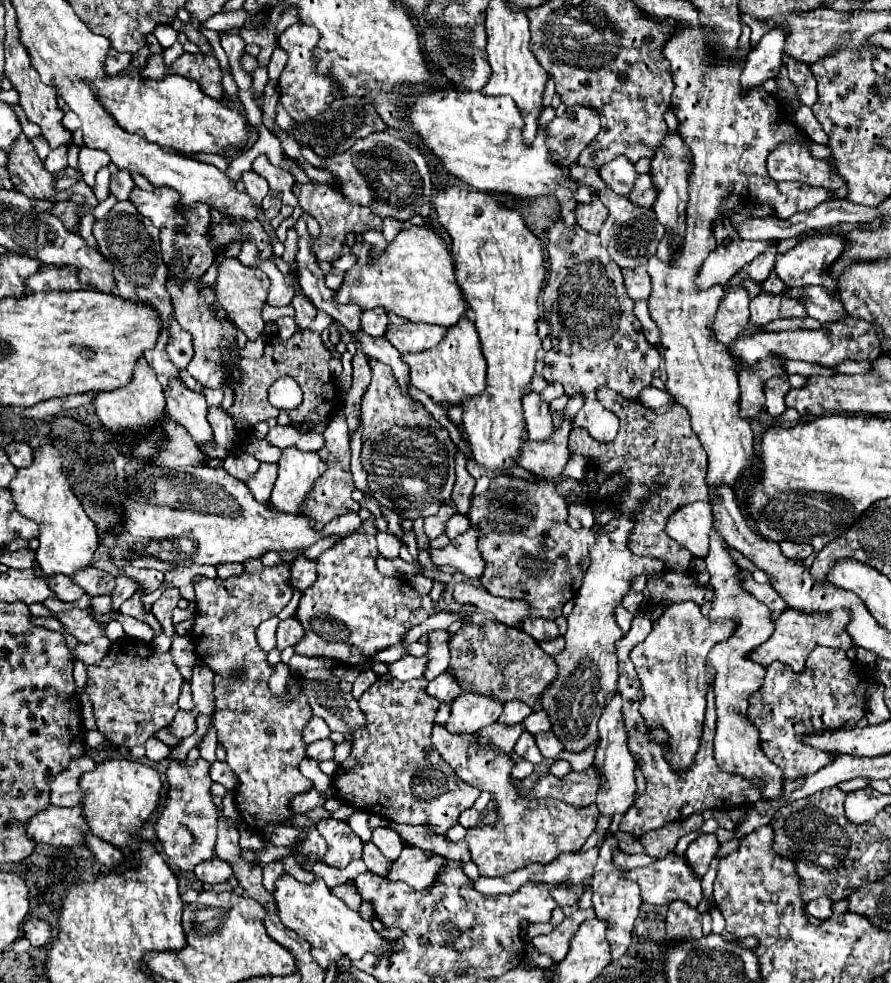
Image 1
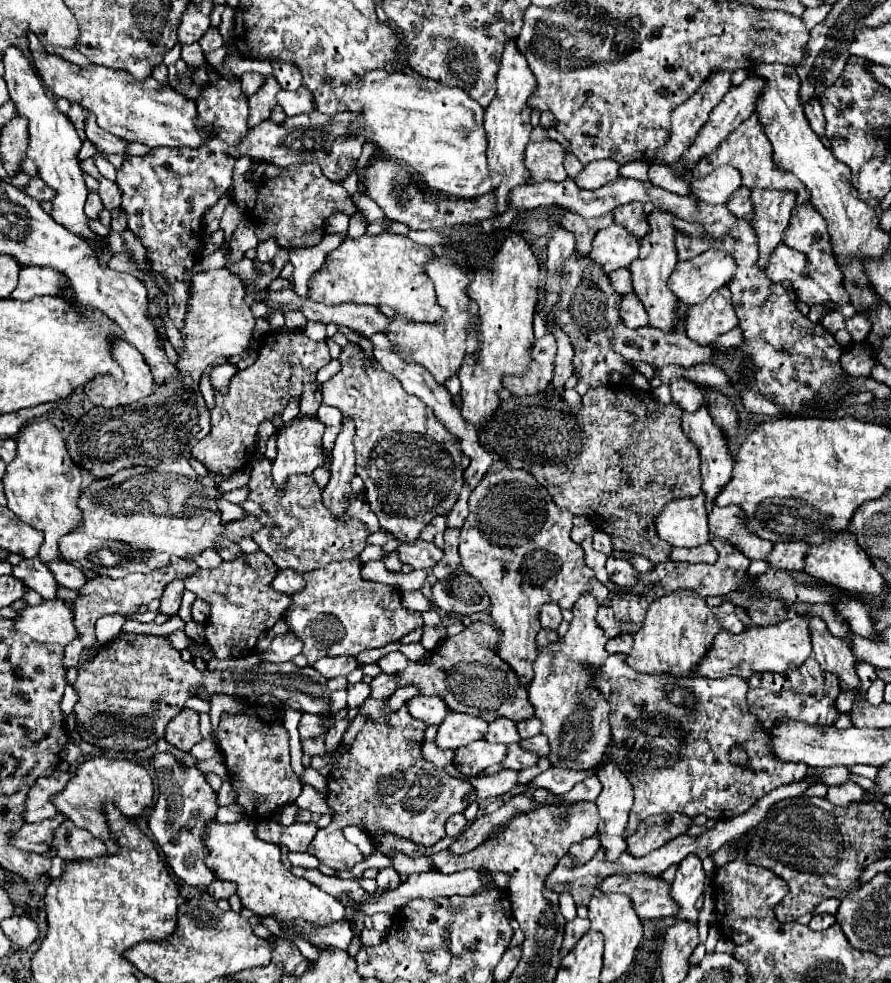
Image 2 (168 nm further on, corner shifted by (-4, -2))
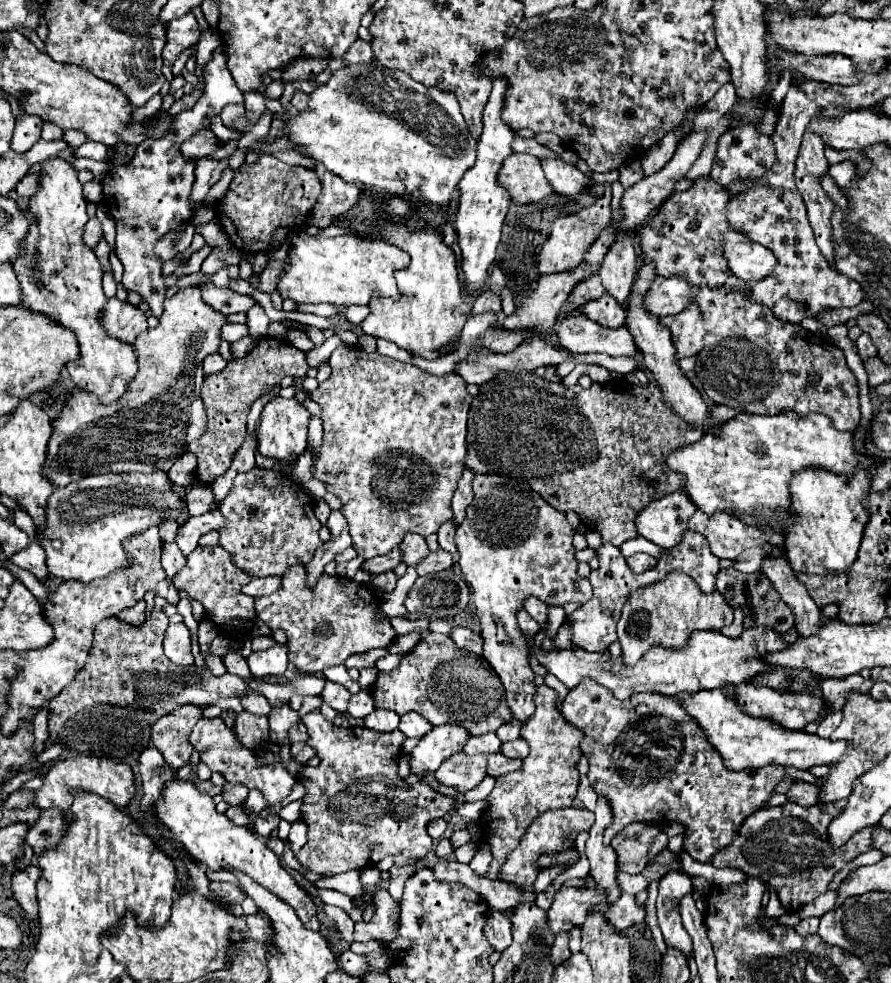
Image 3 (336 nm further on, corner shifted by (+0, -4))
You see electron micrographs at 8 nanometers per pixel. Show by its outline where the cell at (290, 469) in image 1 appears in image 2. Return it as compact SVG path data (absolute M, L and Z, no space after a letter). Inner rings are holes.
M302 416L302 418L292 418L290 422L282 424L276 432L276 458L272 462L272 480L282 488L286 484L288 476L292 472L314 472L322 462L322 434L324 434L324 424L316 416Z

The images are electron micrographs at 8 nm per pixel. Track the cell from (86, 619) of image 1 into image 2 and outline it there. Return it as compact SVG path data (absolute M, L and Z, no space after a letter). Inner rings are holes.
M60 598L42 600L38 606L24 606L18 610L14 630L38 642L52 642L60 646L70 644L74 636L78 636L78 632L74 632L70 608Z

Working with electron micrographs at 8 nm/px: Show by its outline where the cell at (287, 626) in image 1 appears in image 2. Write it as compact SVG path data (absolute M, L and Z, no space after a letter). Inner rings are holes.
M292 632L282 634L282 636L274 636L272 644L266 650L256 650L256 654L264 662L274 662L274 664L288 662L300 652L302 652L302 642Z

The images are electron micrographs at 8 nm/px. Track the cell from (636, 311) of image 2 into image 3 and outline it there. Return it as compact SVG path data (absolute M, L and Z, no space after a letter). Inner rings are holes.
M610 294L602 296L598 300L590 300L588 304L582 306L582 312L590 320L594 320L594 322L606 326L606 328L624 326L624 320L626 320L626 314L624 314L622 306L618 306L618 302L614 302L614 298Z

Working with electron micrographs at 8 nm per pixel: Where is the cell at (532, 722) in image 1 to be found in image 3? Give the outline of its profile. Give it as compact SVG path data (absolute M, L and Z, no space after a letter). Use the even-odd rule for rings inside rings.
M510 720L504 726L500 726L496 730L496 734L498 734L498 738L502 742L510 742L510 740L518 740L520 738L520 728L522 728L522 724L518 720Z

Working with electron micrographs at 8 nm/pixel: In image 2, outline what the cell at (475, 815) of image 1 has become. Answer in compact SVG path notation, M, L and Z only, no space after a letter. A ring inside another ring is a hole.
M454 814L454 816L446 822L446 834L448 834L448 836L458 836L464 826L466 826L466 818L464 818L462 814Z

